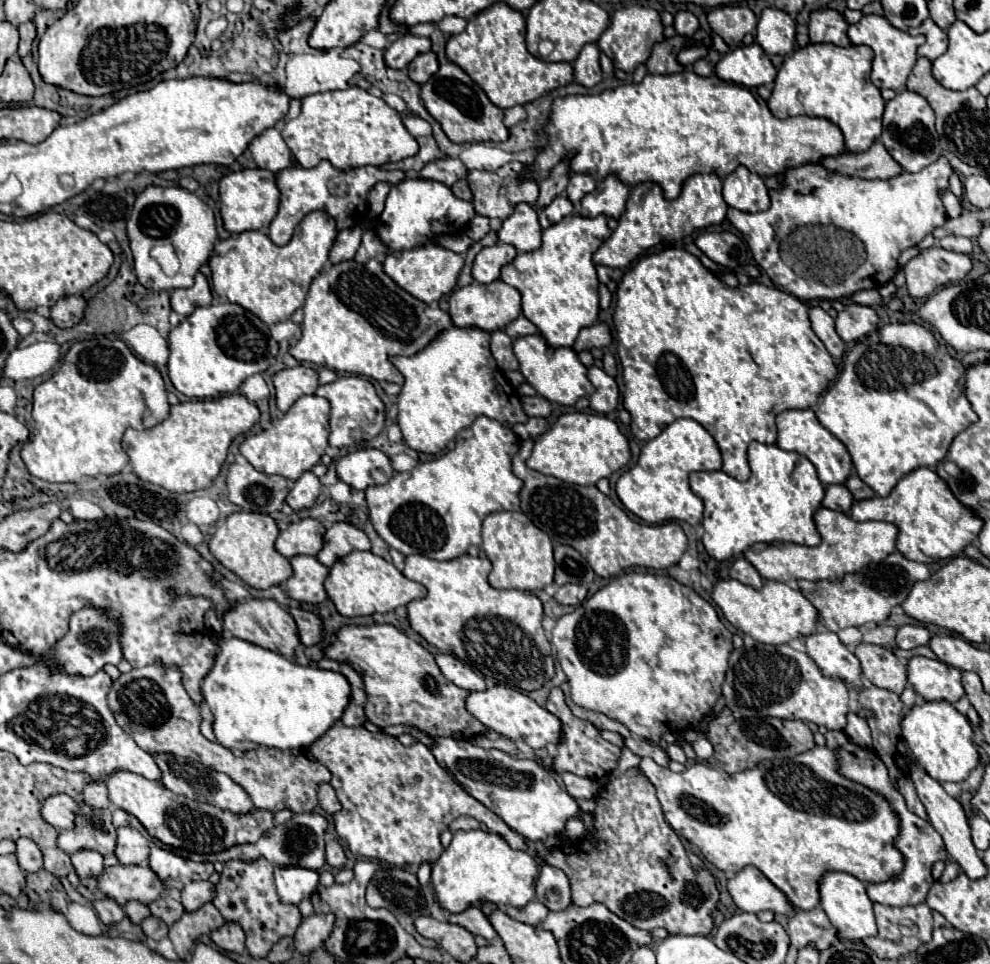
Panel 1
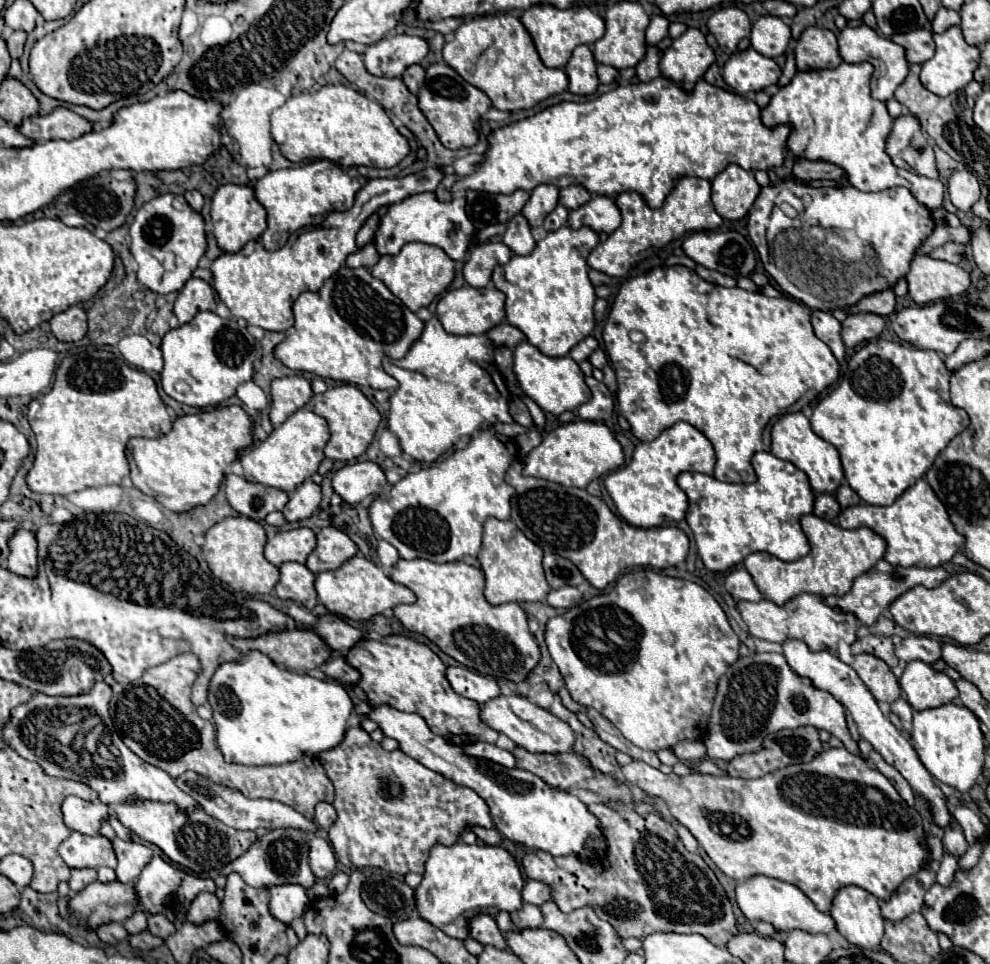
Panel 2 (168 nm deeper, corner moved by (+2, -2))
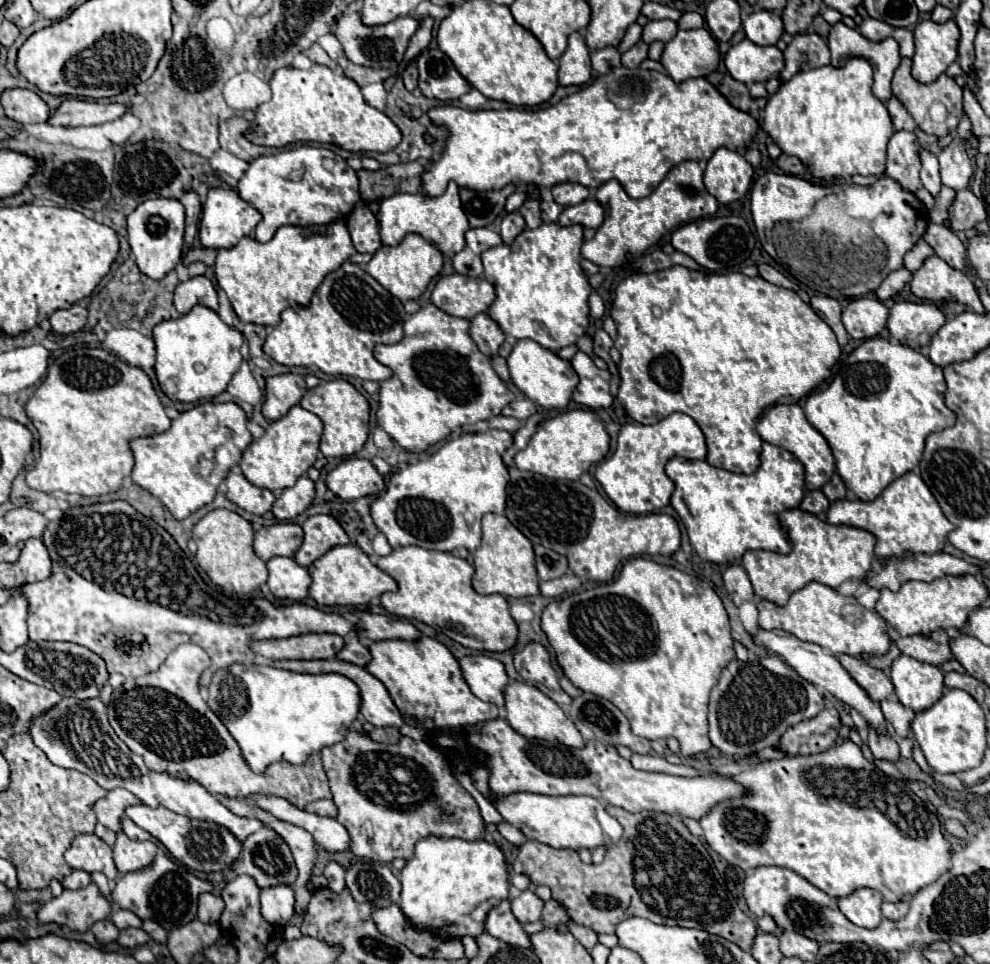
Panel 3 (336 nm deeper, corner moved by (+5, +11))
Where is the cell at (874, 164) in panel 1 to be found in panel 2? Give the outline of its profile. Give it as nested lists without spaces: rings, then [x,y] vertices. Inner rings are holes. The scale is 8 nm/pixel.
[[[797,159],[793,165],[793,175],[803,181],[811,181],[811,179],[843,181],[845,177],[843,169],[839,169],[837,165],[823,163],[823,161],[809,161],[809,159]]]

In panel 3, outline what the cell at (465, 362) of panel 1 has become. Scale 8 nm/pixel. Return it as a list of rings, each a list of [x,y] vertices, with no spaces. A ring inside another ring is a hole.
[[[426,304],[424,308],[420,308],[416,314],[412,314],[412,316],[404,322],[404,338],[402,338],[398,344],[390,344],[390,346],[386,346],[386,344],[378,344],[378,346],[374,348],[374,356],[376,356],[376,360],[382,362],[384,366],[388,366],[388,368],[392,370],[392,378],[388,378],[388,380],[384,380],[384,382],[380,384],[380,408],[378,408],[378,412],[376,412],[376,418],[378,418],[378,424],[380,424],[380,426],[392,436],[392,440],[394,440],[396,444],[400,444],[402,448],[412,450],[412,452],[424,452],[424,450],[426,450],[428,446],[432,446],[432,444],[454,440],[464,434],[474,434],[474,432],[479,432],[475,431],[475,428],[477,427],[476,424],[479,424],[480,421],[488,422],[488,418],[498,416],[500,410],[502,410],[508,402],[512,402],[512,400],[516,398],[516,396],[506,388],[506,384],[498,378],[498,374],[494,372],[490,358],[484,356],[484,354],[478,350],[476,342],[472,342],[468,330],[470,330],[470,322],[468,322],[468,320],[448,316],[448,314],[444,314],[440,308],[436,308],[434,304]]]

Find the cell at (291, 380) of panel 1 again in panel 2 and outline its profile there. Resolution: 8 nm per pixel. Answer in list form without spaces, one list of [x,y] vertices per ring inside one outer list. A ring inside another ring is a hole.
[[[293,375],[293,377],[283,377],[275,379],[271,383],[271,423],[273,427],[279,427],[289,415],[293,415],[297,409],[309,403],[313,391],[311,383],[305,377]]]

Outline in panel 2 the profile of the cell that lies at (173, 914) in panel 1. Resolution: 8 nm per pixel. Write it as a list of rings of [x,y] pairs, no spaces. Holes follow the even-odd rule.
[[[147,915],[147,919],[149,919],[149,931],[155,937],[167,939],[169,935],[175,933],[175,925],[167,917],[163,917],[163,915]]]

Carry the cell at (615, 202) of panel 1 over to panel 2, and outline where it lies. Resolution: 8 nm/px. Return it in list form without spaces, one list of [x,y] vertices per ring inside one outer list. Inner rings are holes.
[[[597,195],[583,207],[569,211],[569,227],[579,229],[579,227],[589,227],[597,233],[611,233],[619,227],[621,223],[621,213],[615,205],[613,199]]]

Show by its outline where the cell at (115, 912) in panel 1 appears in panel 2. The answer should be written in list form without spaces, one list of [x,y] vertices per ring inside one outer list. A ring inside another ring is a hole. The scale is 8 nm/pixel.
[[[107,923],[107,925],[101,925],[101,927],[97,929],[97,935],[99,935],[99,939],[101,939],[103,943],[115,945],[115,943],[127,939],[129,933],[125,931],[125,927],[123,927],[121,923]]]

